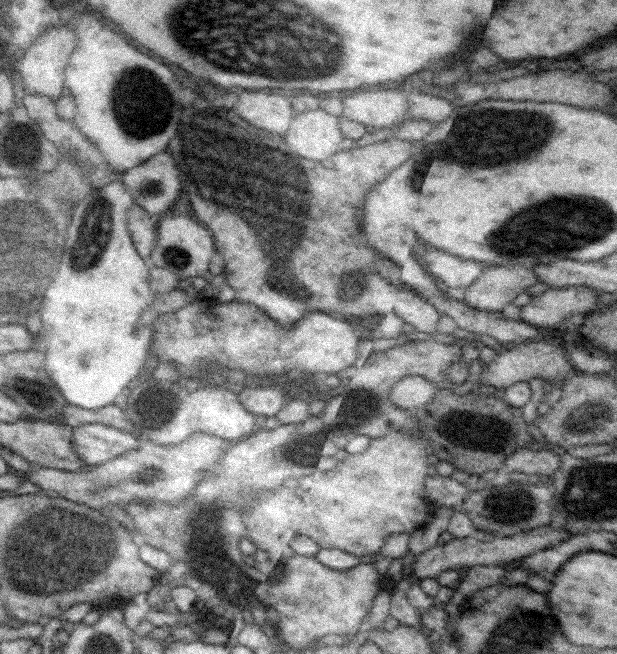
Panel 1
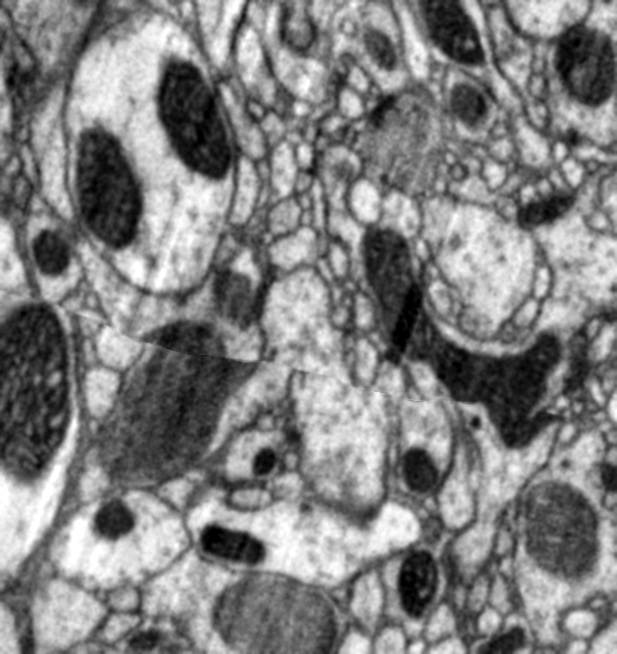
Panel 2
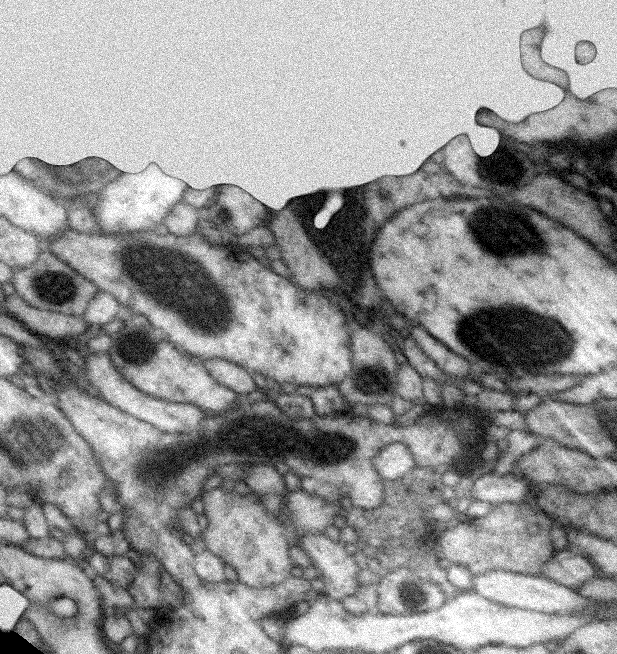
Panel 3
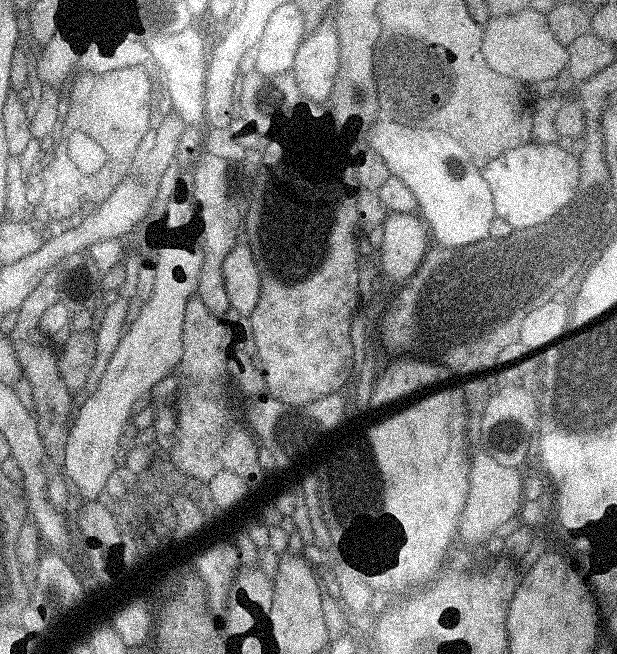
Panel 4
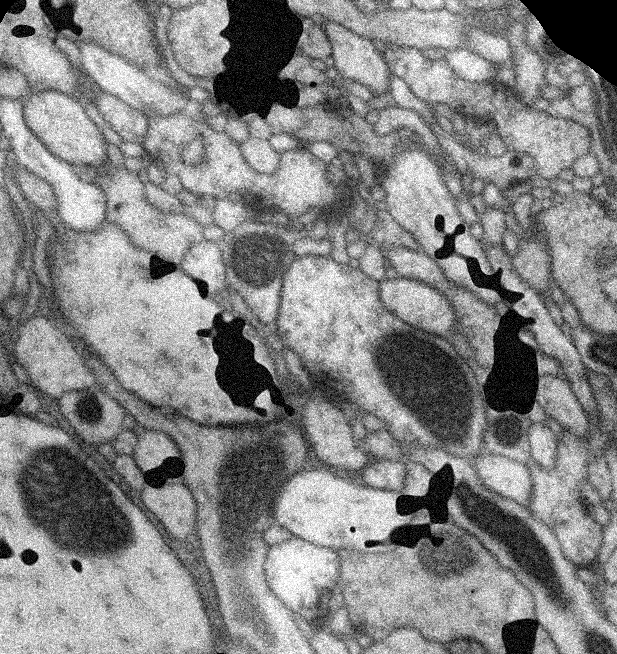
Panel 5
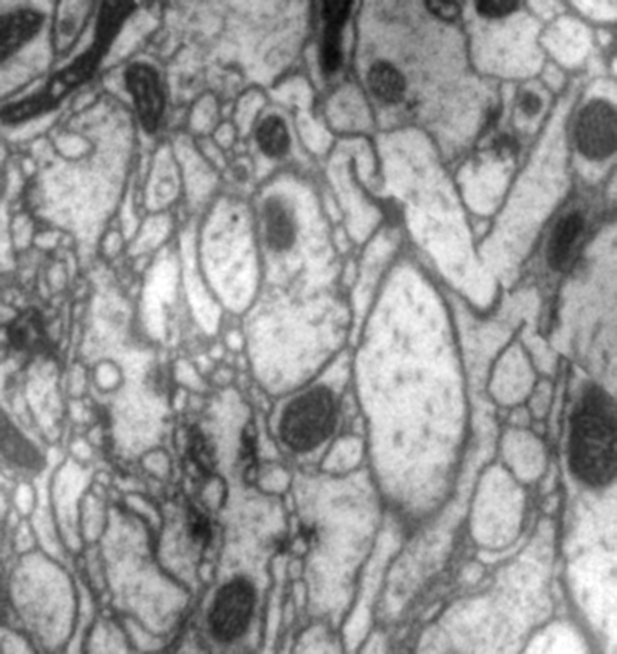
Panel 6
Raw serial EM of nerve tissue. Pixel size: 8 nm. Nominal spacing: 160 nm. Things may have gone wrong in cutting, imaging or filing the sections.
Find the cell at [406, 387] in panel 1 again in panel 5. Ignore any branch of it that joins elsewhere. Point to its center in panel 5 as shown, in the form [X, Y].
[259, 153]

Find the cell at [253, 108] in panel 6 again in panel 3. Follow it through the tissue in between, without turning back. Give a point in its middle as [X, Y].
[16, 247]

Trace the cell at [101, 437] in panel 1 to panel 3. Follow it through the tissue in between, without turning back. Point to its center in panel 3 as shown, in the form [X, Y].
[165, 416]

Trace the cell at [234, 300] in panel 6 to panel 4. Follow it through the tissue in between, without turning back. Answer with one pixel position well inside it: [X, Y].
[242, 277]

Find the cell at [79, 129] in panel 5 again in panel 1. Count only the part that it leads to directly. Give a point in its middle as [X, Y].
[555, 307]

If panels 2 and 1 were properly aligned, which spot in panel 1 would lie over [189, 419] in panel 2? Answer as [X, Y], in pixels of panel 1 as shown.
[233, 197]

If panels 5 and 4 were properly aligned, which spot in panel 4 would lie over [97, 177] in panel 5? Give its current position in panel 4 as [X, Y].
[312, 567]

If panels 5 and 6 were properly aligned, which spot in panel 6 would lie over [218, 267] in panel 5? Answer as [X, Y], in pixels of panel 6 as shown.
[330, 445]

